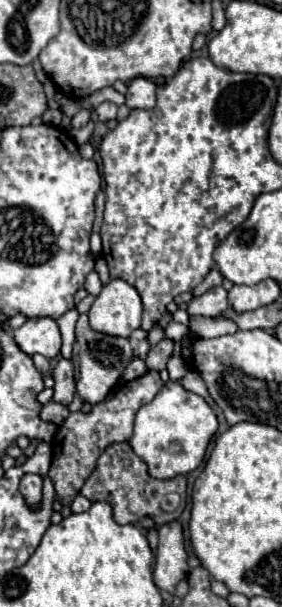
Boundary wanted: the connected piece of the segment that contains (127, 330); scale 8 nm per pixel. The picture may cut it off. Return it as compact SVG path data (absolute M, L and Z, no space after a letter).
M112 279L92 303L88 317L94 331L130 337L130 333L140 327L142 319L140 295L124 279Z

